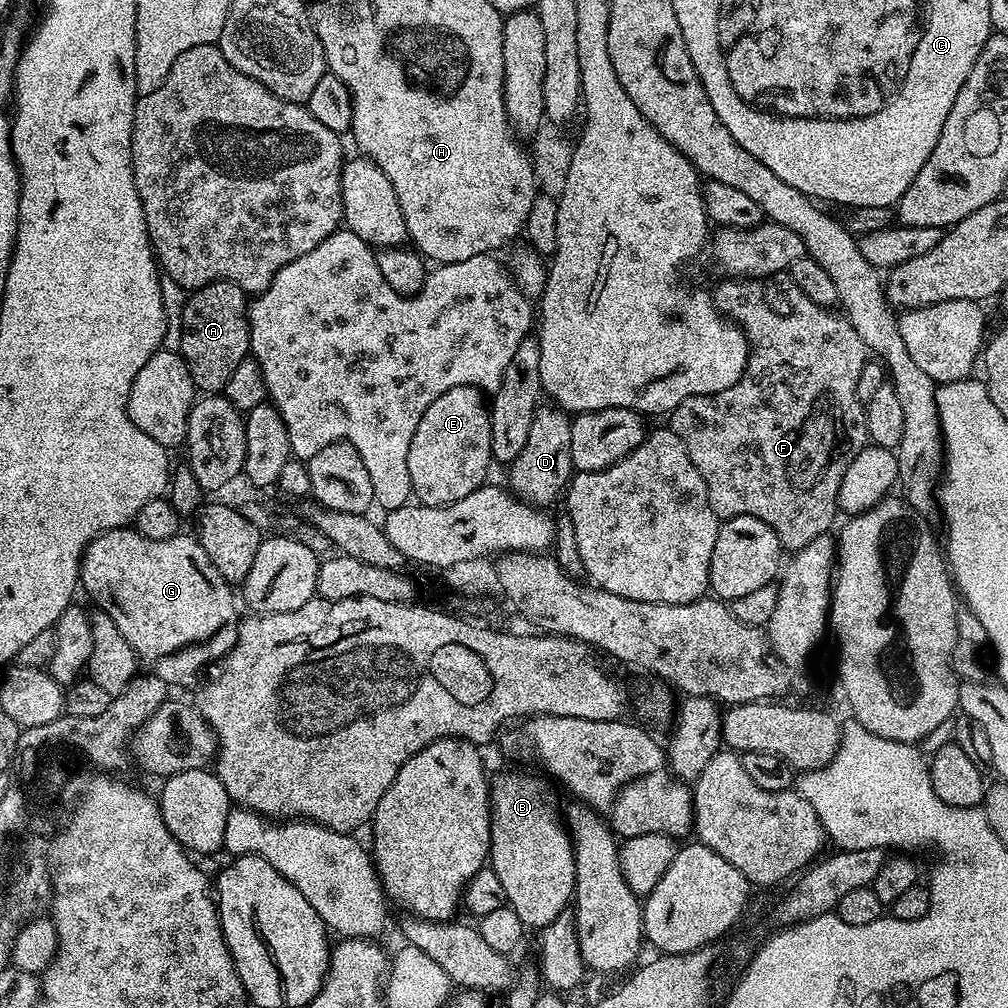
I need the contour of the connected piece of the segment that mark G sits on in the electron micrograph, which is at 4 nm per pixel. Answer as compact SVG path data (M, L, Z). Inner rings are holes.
M125 526L122 528L112 528L109 532L104 532L100 536L95 536L89 542L87 548L84 549L84 555L80 558L80 582L79 587L88 591L90 599L96 603L95 607L99 611L106 613L114 622L114 626L118 626L118 630L122 630L122 638L126 638L126 642L130 642L130 646L138 657L139 663L144 664L151 675L162 678L169 686L176 684L192 684L197 683L196 675L203 670L204 667L215 665L223 660L224 655L236 644L238 635L238 615L236 616L236 600L238 604L238 596L232 593L233 585L222 578L222 574L215 569L214 563L210 562L210 558L206 556L205 550L200 545L200 541L196 538L184 536L185 534L177 534L166 538L165 540L151 540L146 538L142 533L136 531L135 527Z

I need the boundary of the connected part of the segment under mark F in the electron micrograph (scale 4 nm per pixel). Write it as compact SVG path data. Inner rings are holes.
M786 274L761 276L759 278L724 278L717 288L711 289L712 301L716 304L716 309L721 316L728 317L732 323L738 325L744 331L744 337L748 340L748 365L742 374L742 378L738 382L734 382L734 386L730 386L730 390L722 390L718 394L710 394L709 396L691 396L686 398L686 402L679 404L670 414L670 427L674 434L678 434L678 438L682 438L682 446L686 446L686 454L690 454L690 462L694 462L694 466L698 466L698 474L702 474L702 482L706 482L706 494L710 498L710 506L715 510L716 515L721 518L729 516L753 516L762 522L766 522L766 526L770 526L770 530L774 530L774 534L778 534L778 542L781 549L787 550L789 553L796 553L799 548L806 546L819 536L825 535L829 531L828 527L836 520L838 515L837 500L839 498L839 487L842 483L843 474L846 473L847 467L850 466L851 460L855 458L865 445L869 443L868 427L866 426L866 418L864 417L865 401L858 398L858 374L862 374L862 366L866 362L866 349L862 338L858 338L858 330L854 330L854 326L850 326L850 322L839 311L832 308L824 308L818 302L814 302L810 298L806 298L806 294L802 294L802 290L798 290L798 286L794 286L794 282Z

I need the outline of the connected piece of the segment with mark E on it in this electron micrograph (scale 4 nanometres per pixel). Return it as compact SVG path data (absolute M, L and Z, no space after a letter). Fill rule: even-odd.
M454 386L446 390L446 394L438 394L430 406L426 406L426 414L422 414L422 422L418 422L418 430L414 430L414 438L410 442L410 454L406 454L406 470L408 483L412 486L412 496L426 506L446 506L466 498L466 494L474 494L489 479L488 467L493 467L492 447L490 446L490 408L486 403L485 393L474 386Z

